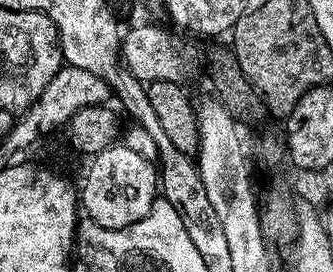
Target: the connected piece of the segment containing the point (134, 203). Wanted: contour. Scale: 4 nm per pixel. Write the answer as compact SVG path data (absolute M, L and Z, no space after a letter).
M122 144L107 147L90 162L93 163L85 174L85 183L79 186L79 202L84 213L89 213L88 221L103 228L116 228L135 224L135 220L143 220L151 212L151 204L159 197L159 174L154 163Z

